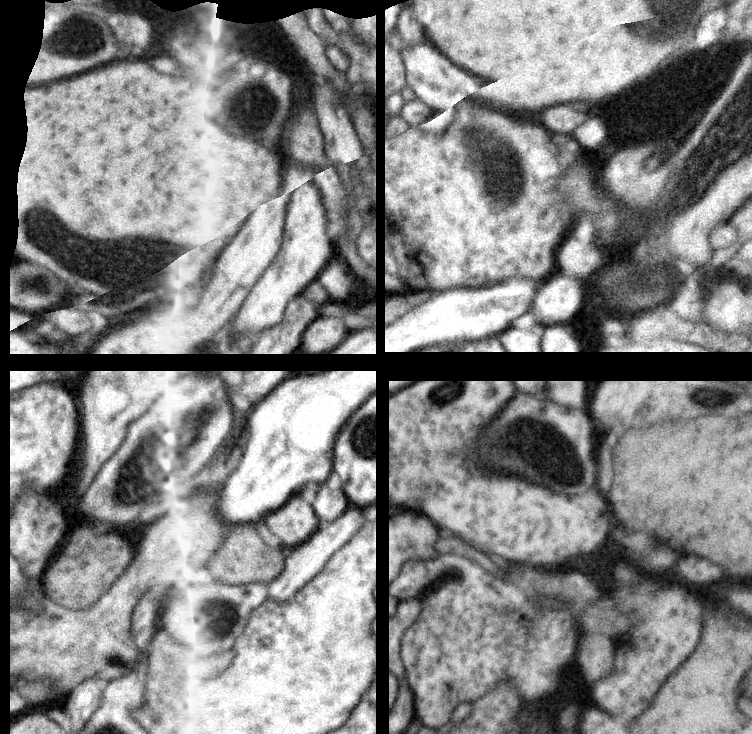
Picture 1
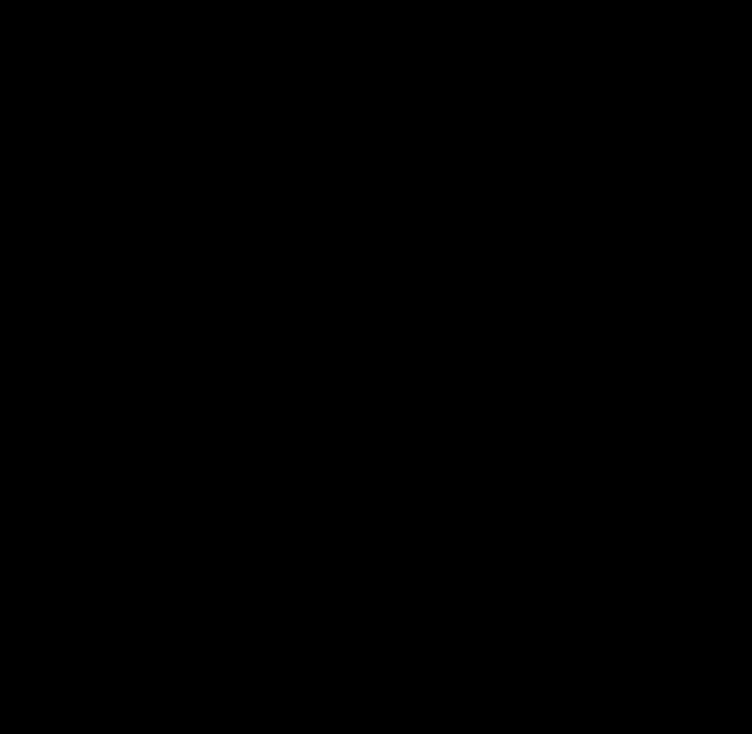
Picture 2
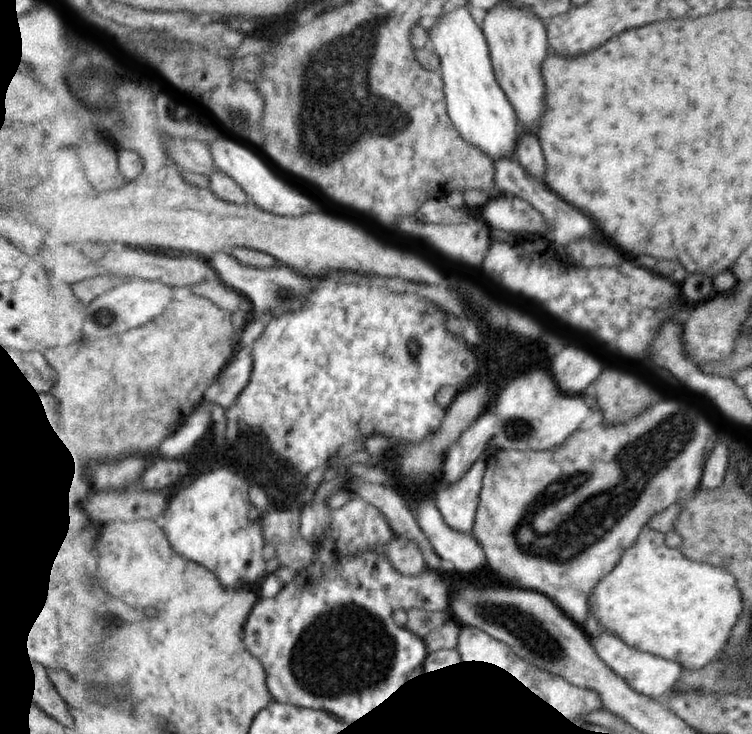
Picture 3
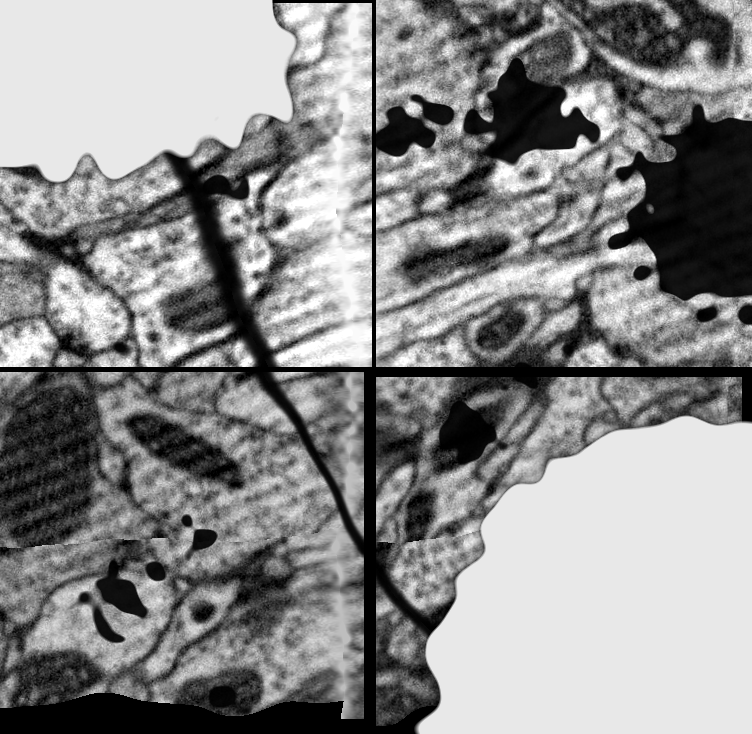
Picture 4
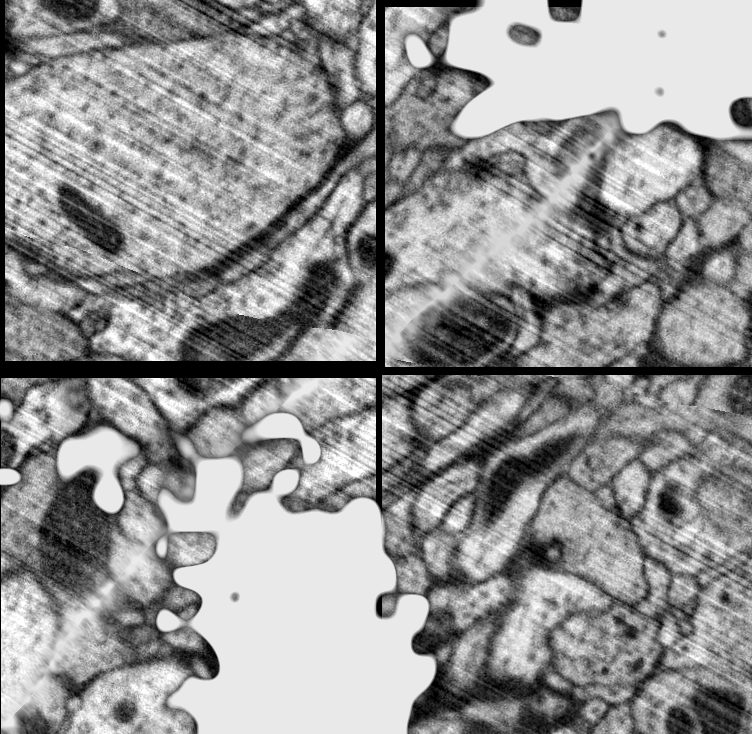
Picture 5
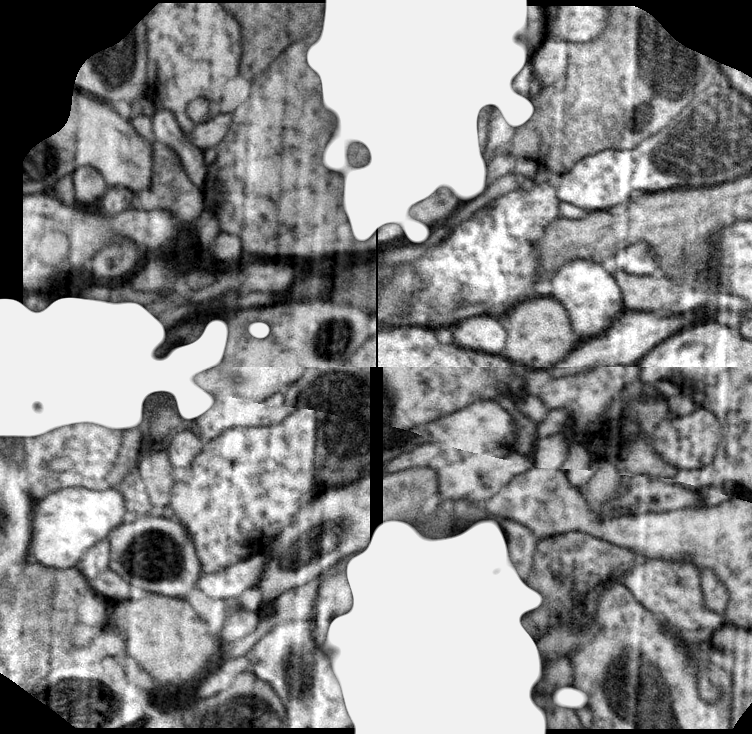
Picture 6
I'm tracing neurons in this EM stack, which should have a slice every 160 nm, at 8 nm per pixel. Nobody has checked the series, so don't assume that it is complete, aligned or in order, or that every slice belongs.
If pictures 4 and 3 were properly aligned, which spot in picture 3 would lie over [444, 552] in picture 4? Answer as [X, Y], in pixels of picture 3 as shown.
[318, 543]

